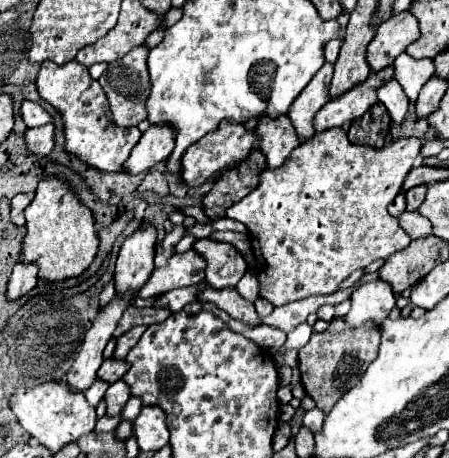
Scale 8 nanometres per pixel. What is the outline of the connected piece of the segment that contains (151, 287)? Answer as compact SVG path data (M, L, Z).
M188 250L184 254L174 254L166 266L154 268L150 280L138 290L140 298L154 298L174 288L194 286L204 280L204 260L198 252Z

